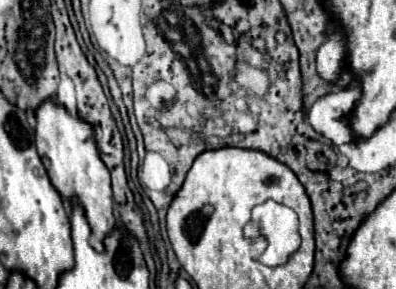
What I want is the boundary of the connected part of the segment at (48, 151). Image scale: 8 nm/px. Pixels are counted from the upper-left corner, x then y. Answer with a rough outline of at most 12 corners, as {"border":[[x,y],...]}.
{"border":[[45,101],[37,153],[51,185],[77,201],[93,249],[113,231],[109,171],[93,127]]}

